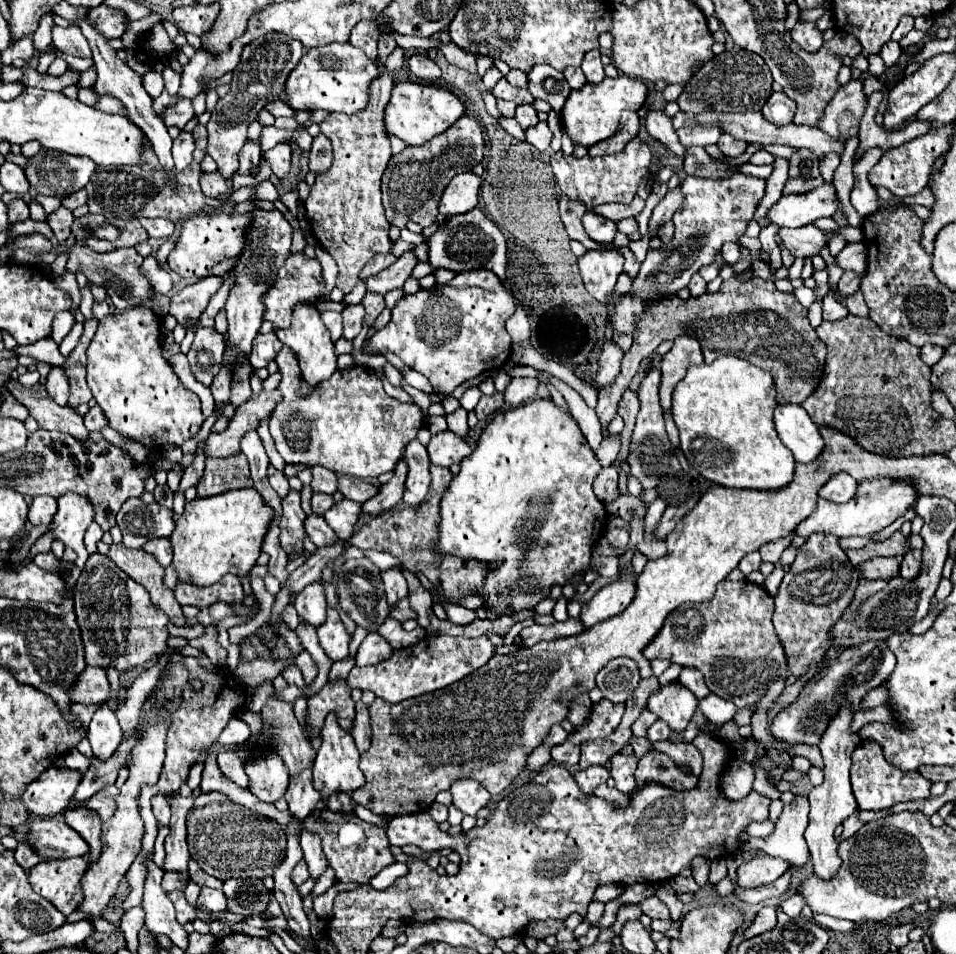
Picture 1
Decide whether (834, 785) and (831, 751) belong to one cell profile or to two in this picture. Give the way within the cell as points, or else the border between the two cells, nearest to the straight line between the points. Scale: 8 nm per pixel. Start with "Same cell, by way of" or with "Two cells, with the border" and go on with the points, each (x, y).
Same cell, by way of (835, 768)

